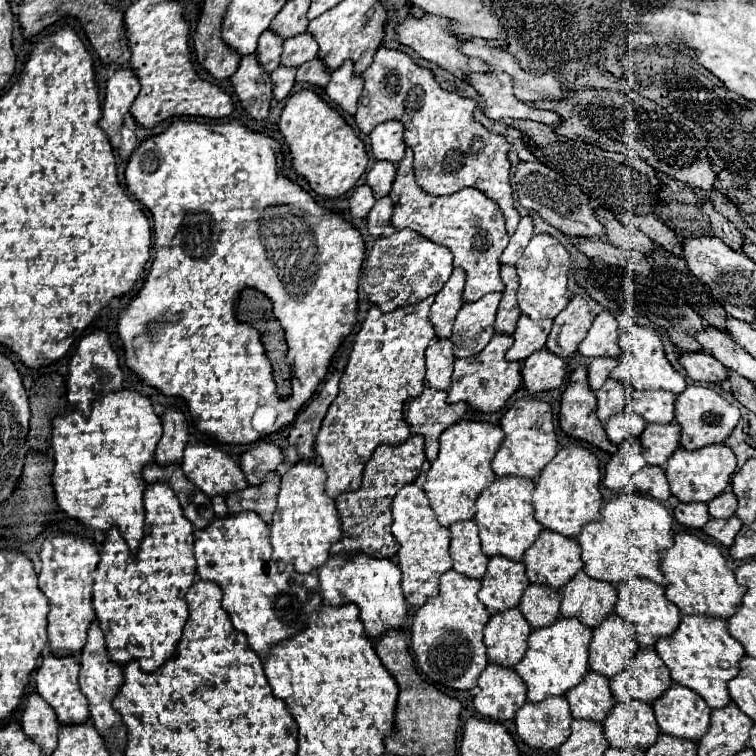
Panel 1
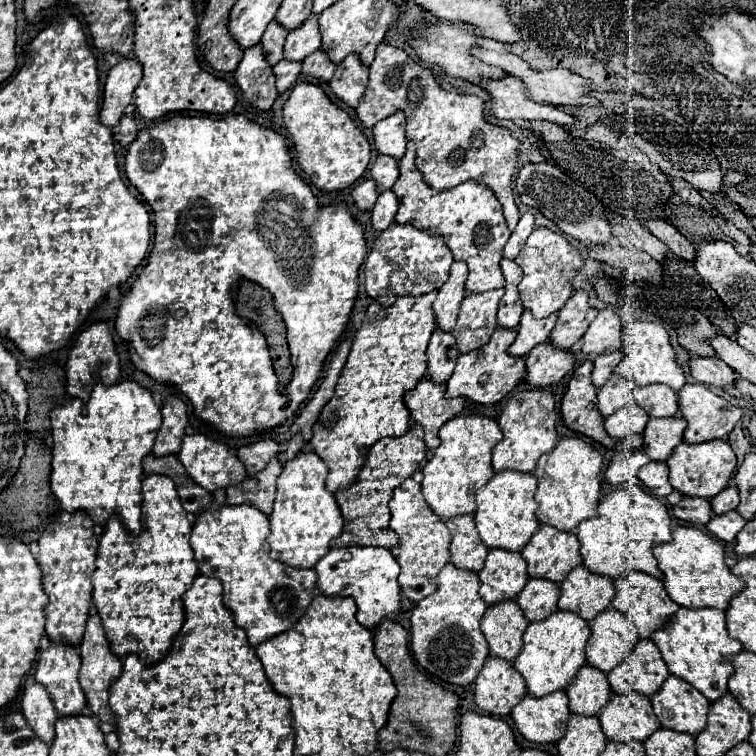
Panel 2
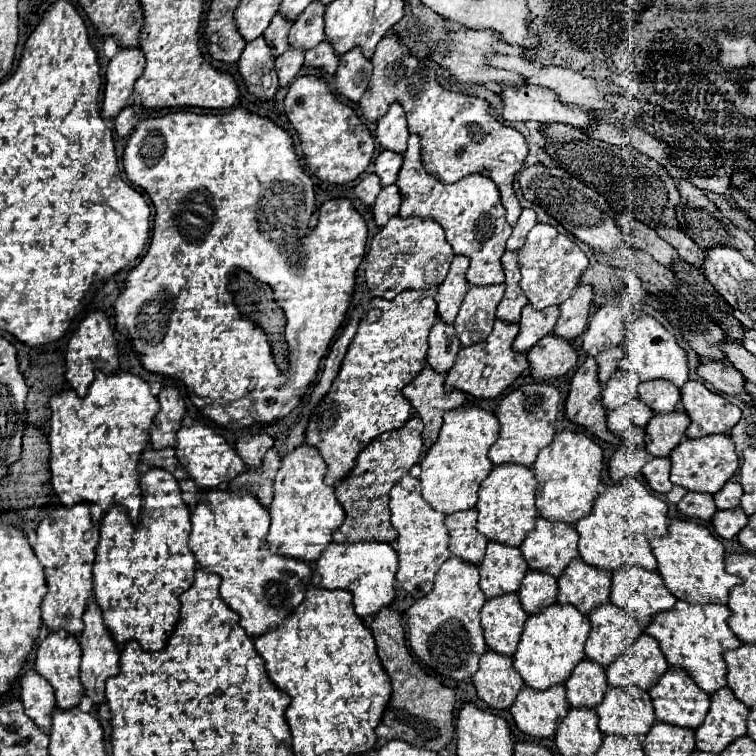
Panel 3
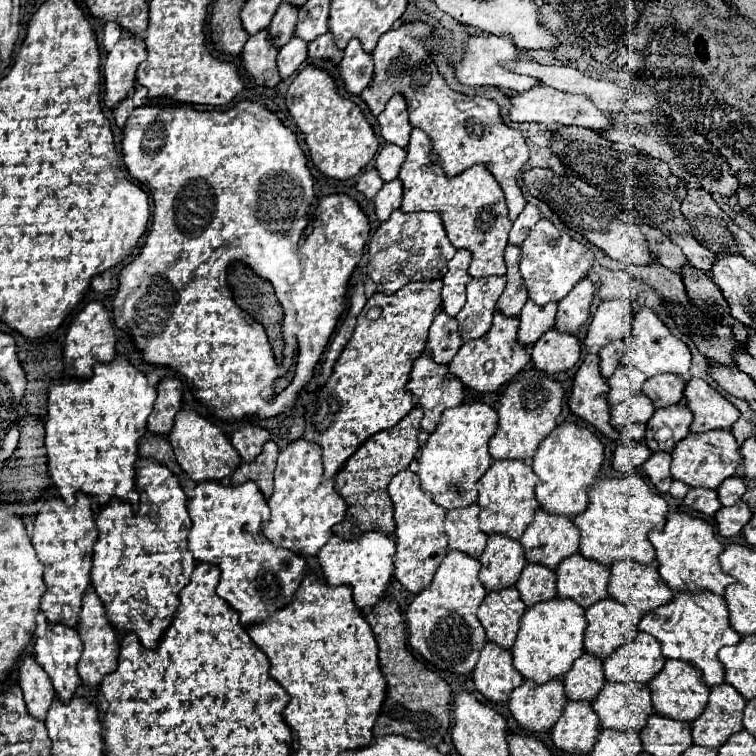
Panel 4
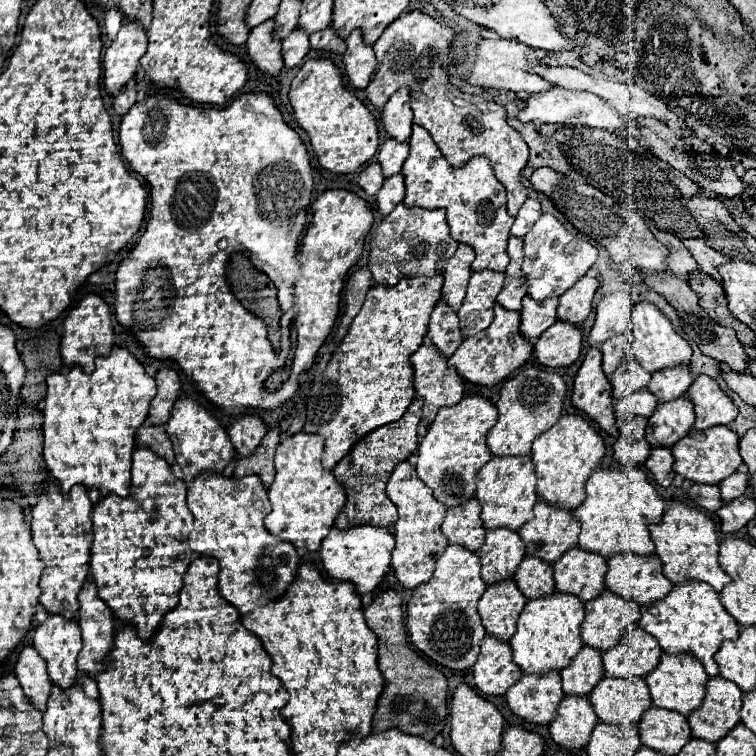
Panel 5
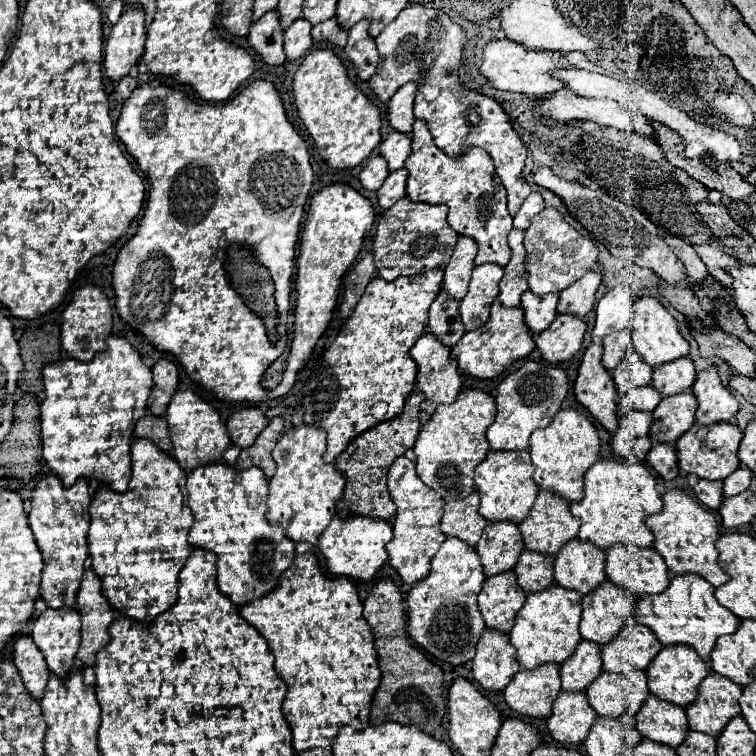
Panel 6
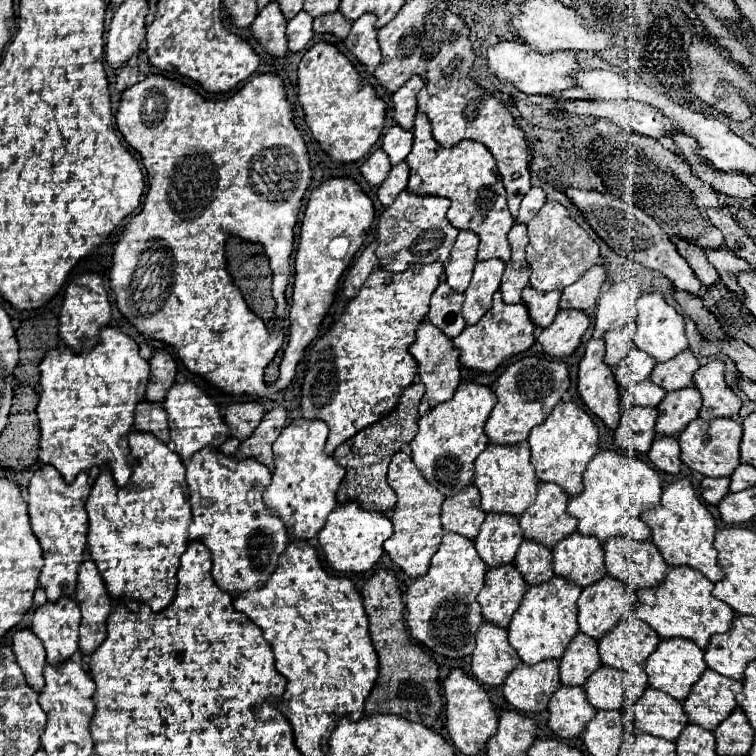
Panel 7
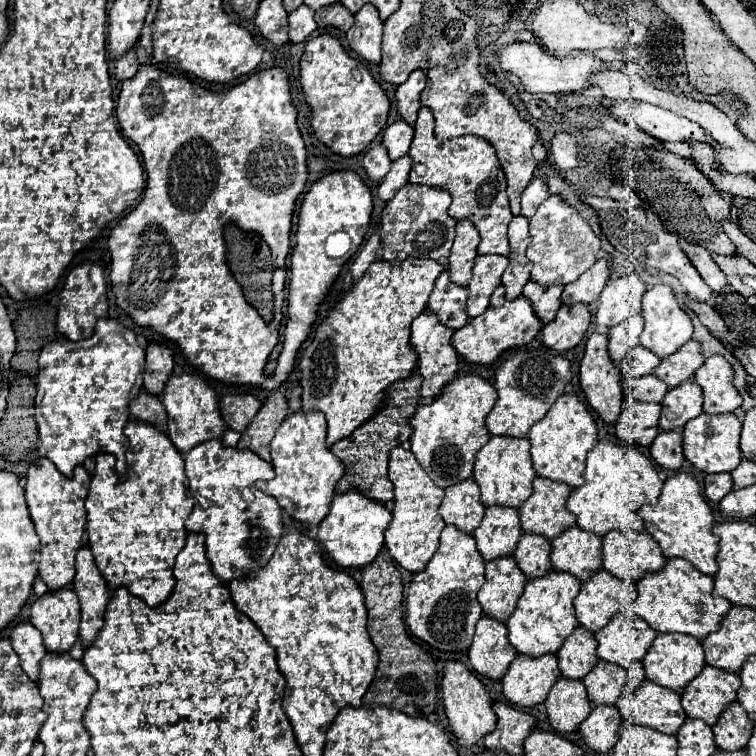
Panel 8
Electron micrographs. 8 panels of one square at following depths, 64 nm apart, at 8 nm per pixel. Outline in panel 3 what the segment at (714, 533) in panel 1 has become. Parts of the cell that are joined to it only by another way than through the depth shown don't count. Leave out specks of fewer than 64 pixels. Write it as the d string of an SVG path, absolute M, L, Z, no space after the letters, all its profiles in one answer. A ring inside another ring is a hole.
M740 508L722 510L712 516L712 528L724 540L732 540L746 526L746 522L748 522L748 518L742 514Z

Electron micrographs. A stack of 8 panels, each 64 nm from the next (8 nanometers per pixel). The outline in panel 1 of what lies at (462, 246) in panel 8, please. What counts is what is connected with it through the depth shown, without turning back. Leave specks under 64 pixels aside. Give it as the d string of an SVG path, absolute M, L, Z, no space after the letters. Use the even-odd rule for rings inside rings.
M454 268L450 280L436 294L436 300L430 310L430 322L436 330L438 338L450 338L452 324L456 320L458 310L462 308L462 290L464 290L464 272L462 268Z

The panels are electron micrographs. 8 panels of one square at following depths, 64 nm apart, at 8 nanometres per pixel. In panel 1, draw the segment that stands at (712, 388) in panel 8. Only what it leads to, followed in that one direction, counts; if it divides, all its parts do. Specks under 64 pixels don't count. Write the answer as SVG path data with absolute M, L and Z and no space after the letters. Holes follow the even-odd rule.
M700 384L688 386L676 398L676 422L680 424L680 446L684 450L698 450L710 444L722 444L740 420L740 410L728 404L720 394Z

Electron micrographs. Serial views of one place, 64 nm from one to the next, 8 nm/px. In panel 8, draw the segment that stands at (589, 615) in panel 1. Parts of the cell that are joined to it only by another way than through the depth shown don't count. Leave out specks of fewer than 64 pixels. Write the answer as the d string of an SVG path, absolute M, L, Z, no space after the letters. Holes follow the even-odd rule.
M572 526L552 540L550 558L554 570L570 572L586 582L602 570L602 538Z

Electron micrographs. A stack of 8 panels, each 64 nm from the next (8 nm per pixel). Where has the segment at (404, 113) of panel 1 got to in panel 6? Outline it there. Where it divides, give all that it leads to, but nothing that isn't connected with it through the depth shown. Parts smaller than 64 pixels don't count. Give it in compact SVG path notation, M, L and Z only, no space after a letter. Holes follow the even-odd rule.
M412 4L404 8L374 42L380 54L380 64L370 78L370 88L376 98L380 102L388 102L400 86L406 82L416 82L418 92L414 100L414 116L426 122L436 146L452 158L458 158L474 146L486 150L494 160L496 174L508 192L508 212L510 216L516 216L524 198L532 192L522 176L526 146L512 128L508 114L496 100L462 88L458 72L462 68L462 52L466 46L464 30L440 10ZM422 82L430 84L430 88L422 88Z

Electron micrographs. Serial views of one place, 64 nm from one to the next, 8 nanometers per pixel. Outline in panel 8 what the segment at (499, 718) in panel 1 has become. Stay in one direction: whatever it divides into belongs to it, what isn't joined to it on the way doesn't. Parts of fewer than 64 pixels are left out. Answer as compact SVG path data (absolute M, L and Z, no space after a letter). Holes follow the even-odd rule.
M488 616L478 620L474 640L468 652L472 668L488 680L502 680L518 652L508 642L506 624Z

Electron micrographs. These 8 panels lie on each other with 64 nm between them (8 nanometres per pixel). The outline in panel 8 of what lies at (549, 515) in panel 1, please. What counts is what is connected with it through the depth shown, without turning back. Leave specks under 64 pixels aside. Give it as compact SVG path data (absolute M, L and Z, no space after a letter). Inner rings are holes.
M562 394L562 398L552 404L548 414L530 428L528 440L532 444L530 454L538 476L564 482L570 488L580 488L584 484L582 472L586 454L598 442L598 430L594 428L594 418L590 416L588 408L574 394Z

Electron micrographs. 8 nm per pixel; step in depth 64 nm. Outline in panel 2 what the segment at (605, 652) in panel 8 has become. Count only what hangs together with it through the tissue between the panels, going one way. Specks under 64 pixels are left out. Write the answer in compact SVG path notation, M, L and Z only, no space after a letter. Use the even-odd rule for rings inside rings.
M640 640L630 656L618 664L614 672L608 672L608 682L616 694L638 692L652 696L660 690L668 676L670 672L660 658L658 646L654 646L652 640Z

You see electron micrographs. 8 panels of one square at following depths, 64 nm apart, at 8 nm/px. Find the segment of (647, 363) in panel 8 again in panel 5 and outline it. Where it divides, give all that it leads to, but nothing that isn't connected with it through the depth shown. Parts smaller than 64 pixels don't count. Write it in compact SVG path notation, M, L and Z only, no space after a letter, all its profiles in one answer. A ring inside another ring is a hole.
M622 360L622 364L616 368L616 372L608 378L612 384L612 398L620 400L624 396L630 396L630 392L638 392L642 388L646 388L648 380L650 380L650 372L646 372L644 368L640 368L640 364Z

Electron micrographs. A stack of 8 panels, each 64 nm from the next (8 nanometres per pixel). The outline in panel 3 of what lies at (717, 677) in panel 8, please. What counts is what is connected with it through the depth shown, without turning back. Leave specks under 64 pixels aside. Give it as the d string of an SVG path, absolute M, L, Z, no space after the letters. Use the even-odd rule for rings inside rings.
M720 688L712 696L704 724L696 730L696 748L720 754L732 740L746 736L746 716L748 708L728 688Z

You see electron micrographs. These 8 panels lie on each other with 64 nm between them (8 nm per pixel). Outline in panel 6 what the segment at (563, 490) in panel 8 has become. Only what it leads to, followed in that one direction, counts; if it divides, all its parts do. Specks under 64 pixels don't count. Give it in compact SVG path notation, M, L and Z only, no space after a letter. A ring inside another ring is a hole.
M540 490L528 518L518 528L526 548L556 556L562 544L578 536L580 520L570 514L570 504L566 500Z

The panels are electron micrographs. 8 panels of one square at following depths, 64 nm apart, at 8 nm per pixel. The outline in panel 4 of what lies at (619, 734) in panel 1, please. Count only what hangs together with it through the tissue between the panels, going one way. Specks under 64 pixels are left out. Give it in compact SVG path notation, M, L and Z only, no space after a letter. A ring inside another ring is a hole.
M606 682L592 708L600 718L600 728L624 732L640 732L646 726L650 714L654 714L650 692L644 684Z

